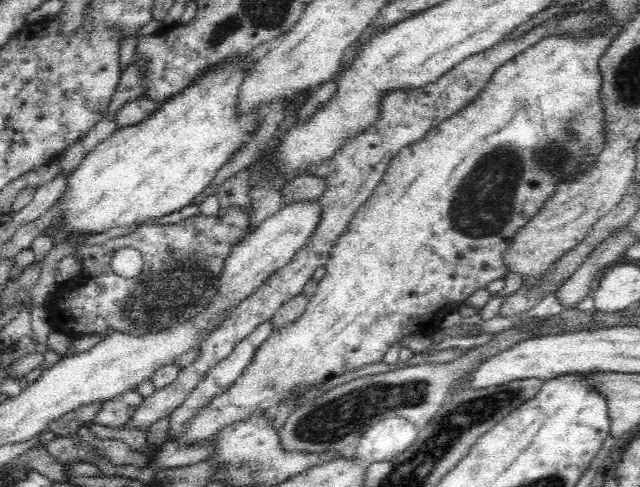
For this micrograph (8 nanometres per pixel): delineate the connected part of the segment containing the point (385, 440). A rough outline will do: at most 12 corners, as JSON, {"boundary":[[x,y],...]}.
{"boundary":[[388,415],[364,429],[355,457],[391,460],[416,438],[417,426]]}

